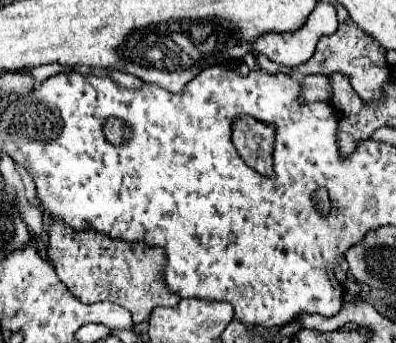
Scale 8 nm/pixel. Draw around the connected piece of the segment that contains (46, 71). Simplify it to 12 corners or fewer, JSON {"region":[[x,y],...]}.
{"region":[[52,63],[35,67],[30,74],[43,82],[58,73],[70,73],[73,68]]}

